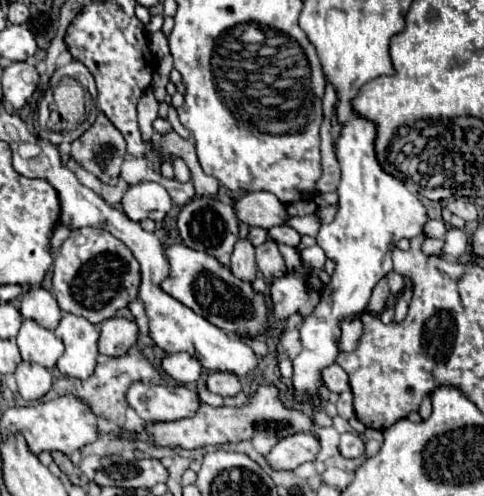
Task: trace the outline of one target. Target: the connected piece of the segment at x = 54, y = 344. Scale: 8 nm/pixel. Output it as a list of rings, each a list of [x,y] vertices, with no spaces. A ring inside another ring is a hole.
[[[33,319],[23,321],[17,345],[23,361],[39,363],[47,369],[53,369],[63,355],[63,343],[53,335],[53,331],[37,325]]]

